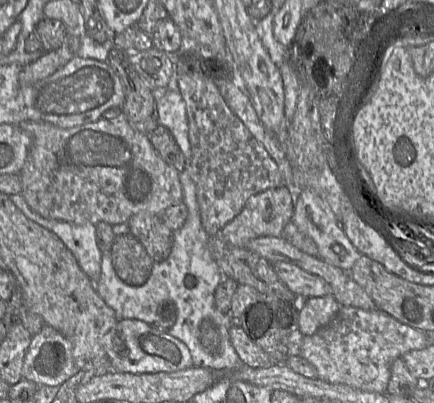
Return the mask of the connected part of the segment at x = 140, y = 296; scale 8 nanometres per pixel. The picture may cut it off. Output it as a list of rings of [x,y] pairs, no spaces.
[[[187,167],[180,173],[180,182],[188,217],[180,229],[173,231],[173,246],[167,259],[155,262],[147,282],[139,288],[132,288],[115,275],[110,254],[105,252],[102,254],[101,275],[95,283],[95,288],[119,319],[138,319],[150,325],[156,321],[156,312],[162,302],[174,302],[177,307],[177,319],[168,330],[168,335],[179,339],[188,347],[193,366],[214,371],[231,371],[245,364],[229,337],[230,327],[235,321],[230,314],[218,310],[215,304],[215,290],[228,277],[209,251],[210,236],[202,226],[196,186]]]

